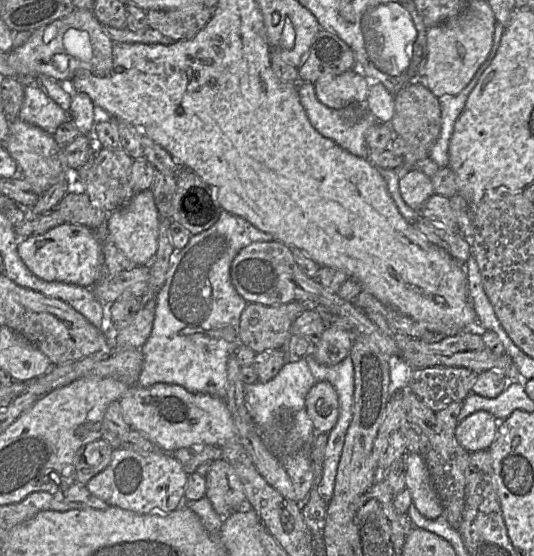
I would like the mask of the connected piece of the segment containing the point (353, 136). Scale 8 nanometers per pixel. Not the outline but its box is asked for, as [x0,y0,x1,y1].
[296,81,377,159]

